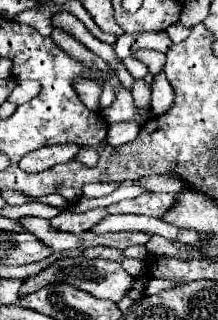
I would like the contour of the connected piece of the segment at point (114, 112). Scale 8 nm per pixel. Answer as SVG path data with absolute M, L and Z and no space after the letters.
M120 88L118 94L116 94L116 100L112 102L112 106L106 108L104 120L106 120L108 124L116 124L116 122L136 122L136 124L144 126L146 120L148 120L148 116L142 116L142 114L138 112L138 108L136 108L136 104L134 104L134 100L132 100L130 90Z

